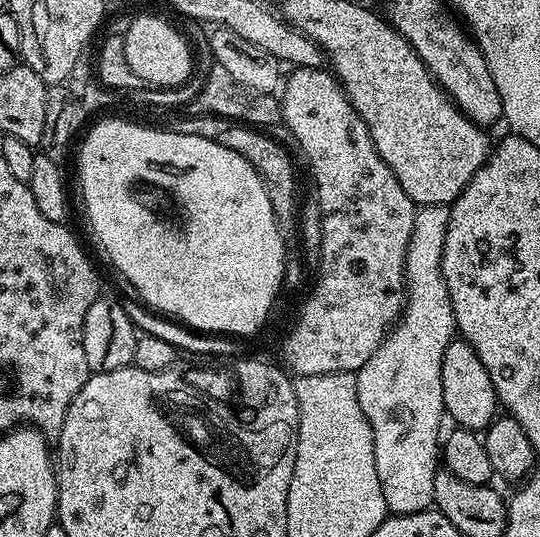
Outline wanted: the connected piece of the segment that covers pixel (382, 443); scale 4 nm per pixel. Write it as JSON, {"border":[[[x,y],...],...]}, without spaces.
{"border":[[[421,206],[415,211],[413,220],[413,236],[409,236],[409,248],[403,265],[403,277],[405,279],[405,305],[403,313],[399,315],[398,322],[391,327],[387,339],[379,345],[377,352],[365,360],[365,364],[355,374],[357,384],[357,400],[361,404],[361,412],[365,412],[365,420],[369,420],[369,428],[373,432],[373,460],[377,460],[377,480],[381,480],[381,492],[385,496],[385,504],[392,515],[412,514],[422,510],[432,509],[433,506],[433,480],[437,473],[437,465],[441,460],[441,433],[439,425],[445,422],[443,409],[443,389],[441,388],[441,359],[445,356],[445,348],[456,337],[455,317],[453,316],[453,304],[449,300],[449,290],[445,288],[445,280],[441,272],[441,256],[445,248],[445,232],[449,228],[450,209],[447,206]]]}

